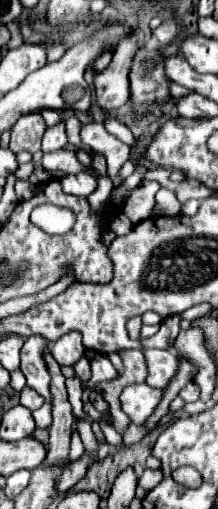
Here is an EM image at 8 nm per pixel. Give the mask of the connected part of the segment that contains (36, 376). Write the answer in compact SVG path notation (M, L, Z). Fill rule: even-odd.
M31 336L25 340L21 348L21 372L27 378L27 386L37 390L45 402L51 402L51 392L49 392L49 370L45 362L45 350L49 346L49 340L43 336Z

